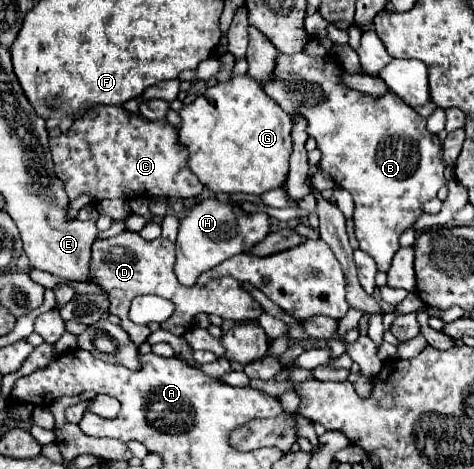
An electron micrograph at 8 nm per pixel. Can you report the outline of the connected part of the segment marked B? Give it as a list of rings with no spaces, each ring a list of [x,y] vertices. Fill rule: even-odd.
[[[307,49],[293,55],[279,51],[273,79],[261,83],[261,87],[285,113],[301,115],[307,121],[307,133],[315,137],[317,149],[323,153],[319,169],[331,175],[337,187],[343,187],[353,195],[353,221],[359,247],[375,259],[379,271],[387,271],[399,249],[401,233],[415,225],[415,221],[423,215],[423,203],[437,197],[437,191],[445,185],[445,161],[439,137],[429,133],[425,119],[395,93],[389,91],[383,97],[371,97],[347,87],[341,81],[341,67],[331,55],[313,57]]]

